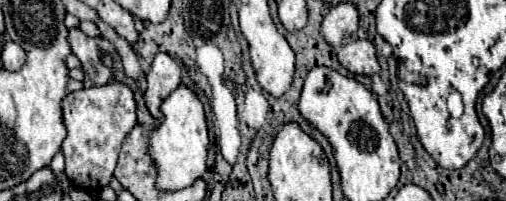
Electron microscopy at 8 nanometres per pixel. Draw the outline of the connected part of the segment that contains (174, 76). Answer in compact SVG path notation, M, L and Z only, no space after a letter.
M157 54L147 72L147 92L143 94L149 112L157 122L163 122L163 114L159 114L161 102L179 84L181 84L181 64L169 54Z

